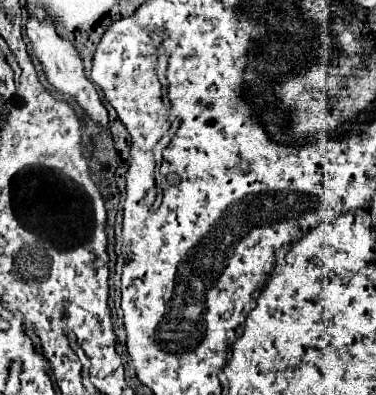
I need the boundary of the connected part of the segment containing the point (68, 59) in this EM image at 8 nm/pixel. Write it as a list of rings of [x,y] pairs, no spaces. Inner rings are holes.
[[[33,16],[29,18],[25,30],[27,30],[27,36],[29,36],[29,40],[31,40],[33,52],[35,52],[37,60],[39,60],[41,66],[43,66],[43,72],[45,72],[45,76],[47,76],[47,82],[49,82],[59,94],[73,98],[73,100],[85,110],[85,114],[87,114],[93,122],[97,122],[99,126],[107,126],[107,108],[101,104],[95,86],[87,80],[85,72],[83,72],[83,62],[81,62],[77,50],[73,48],[73,44],[67,42],[67,40],[63,40],[63,38],[59,38],[57,32],[55,32],[55,26],[53,26],[51,22],[39,22],[39,20],[33,18]]]

